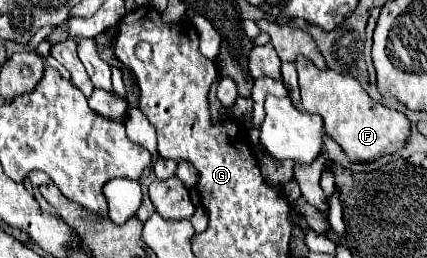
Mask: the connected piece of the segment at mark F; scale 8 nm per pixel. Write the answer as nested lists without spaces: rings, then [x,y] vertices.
[[[299,57],[295,61],[299,73],[299,91],[301,91],[301,107],[307,113],[317,113],[323,117],[325,131],[331,135],[353,161],[375,161],[383,155],[393,155],[411,135],[409,119],[389,107],[381,107],[373,101],[361,83],[343,73],[335,73],[333,69],[317,69],[307,57]]]

